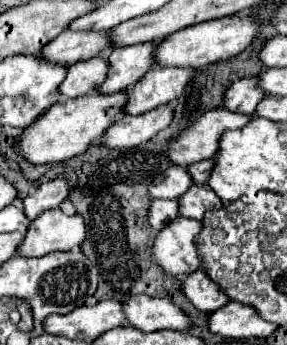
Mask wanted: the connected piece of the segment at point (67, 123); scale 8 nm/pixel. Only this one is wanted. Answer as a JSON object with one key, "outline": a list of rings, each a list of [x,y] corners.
{"outline":[[[120,91],[112,95],[92,93],[86,97],[76,97],[64,103],[56,103],[42,117],[38,117],[34,125],[24,129],[24,133],[18,137],[18,151],[34,165],[58,163],[82,155],[90,145],[100,141],[100,137],[106,133],[106,129],[112,125],[112,121],[118,115],[124,115],[126,101],[128,101],[128,93]]]}

